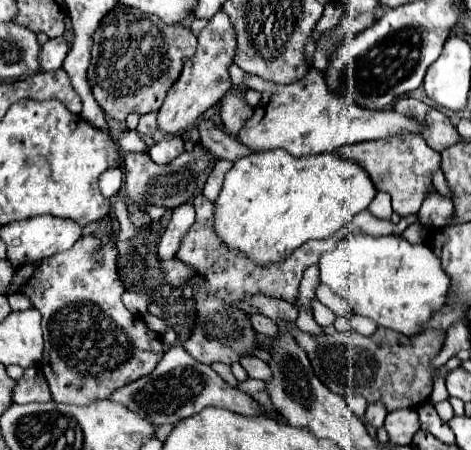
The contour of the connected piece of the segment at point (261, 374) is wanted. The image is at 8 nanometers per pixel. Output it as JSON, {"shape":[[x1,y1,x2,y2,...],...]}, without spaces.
{"shape":[[246,357,244,361,240,361,240,365,248,371,248,375,250,375,252,379,270,381,270,377,272,377,272,371,270,371,268,363,264,363,264,361,258,359,258,357]]}

